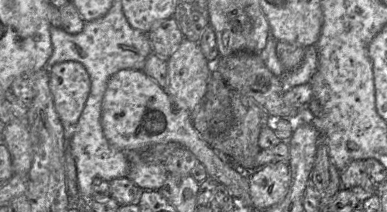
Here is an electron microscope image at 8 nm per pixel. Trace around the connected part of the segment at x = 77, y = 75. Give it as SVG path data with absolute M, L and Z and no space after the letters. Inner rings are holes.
M64 61L49 69L49 87L55 110L67 130L78 122L90 92L90 77L77 61Z

